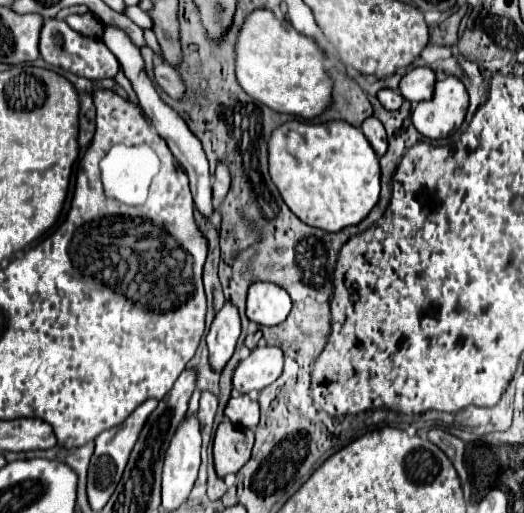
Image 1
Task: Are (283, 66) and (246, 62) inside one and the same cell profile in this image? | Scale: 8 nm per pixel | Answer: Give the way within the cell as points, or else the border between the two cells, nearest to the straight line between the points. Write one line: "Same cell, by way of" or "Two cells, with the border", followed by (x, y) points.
Same cell, by way of (266, 71)

